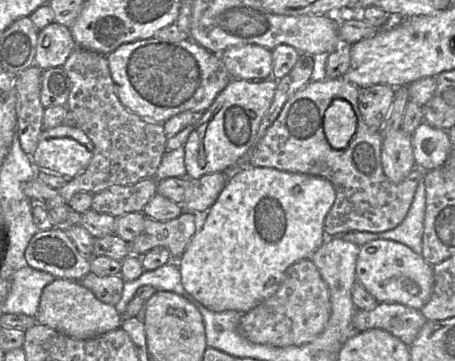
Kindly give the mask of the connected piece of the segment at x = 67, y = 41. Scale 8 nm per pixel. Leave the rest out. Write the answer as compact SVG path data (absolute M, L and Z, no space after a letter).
M53 22L38 32L34 66L41 70L62 67L76 48L70 28Z

